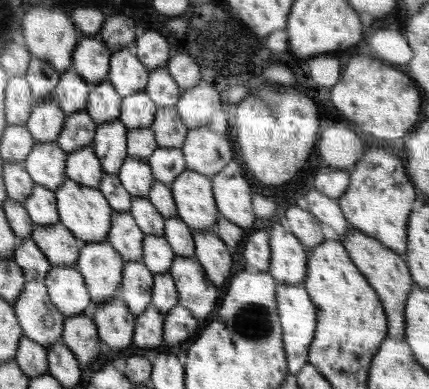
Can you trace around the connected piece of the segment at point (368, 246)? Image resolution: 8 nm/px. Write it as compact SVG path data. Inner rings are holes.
M350 225L347 234L341 237L340 242L348 252L352 263L360 270L360 273L363 273L363 276L374 288L374 292L378 294L382 302L382 307L387 317L387 337L400 341L404 340L406 327L404 308L413 284L405 257L398 255L377 239L368 237L368 235Z

